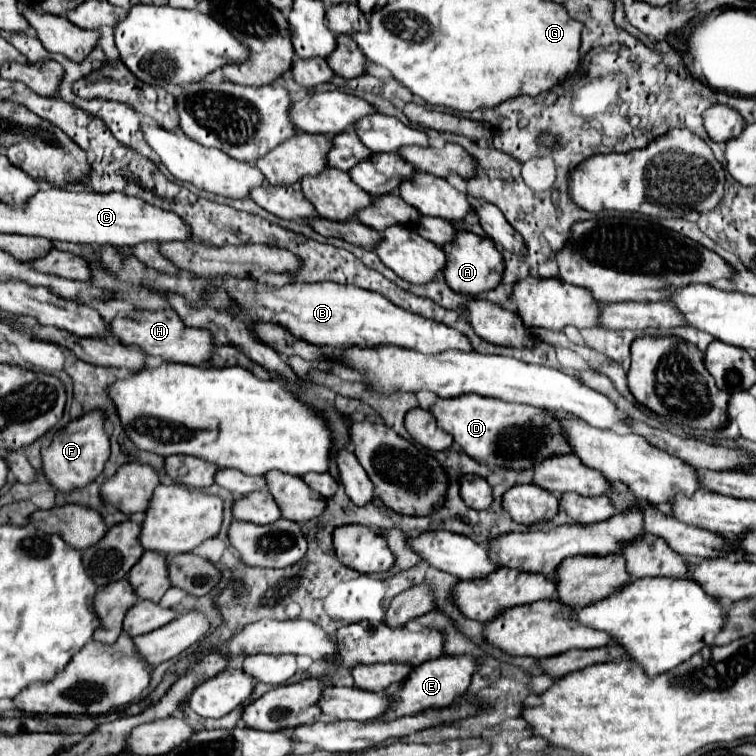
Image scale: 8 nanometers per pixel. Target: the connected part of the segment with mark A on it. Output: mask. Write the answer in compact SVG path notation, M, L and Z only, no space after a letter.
M457 231L457 237L451 245L445 245L443 251L447 253L447 269L445 279L447 285L461 295L479 295L483 291L491 291L499 285L505 271L505 261L497 245L489 237L479 237L467 231Z

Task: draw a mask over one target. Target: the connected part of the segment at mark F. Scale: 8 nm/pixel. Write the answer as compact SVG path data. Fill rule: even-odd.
M87 413L87 417L79 417L71 421L65 429L61 429L49 443L49 447L41 449L43 475L57 491L75 491L95 481L103 473L103 467L109 459L109 437L103 429L103 413Z

